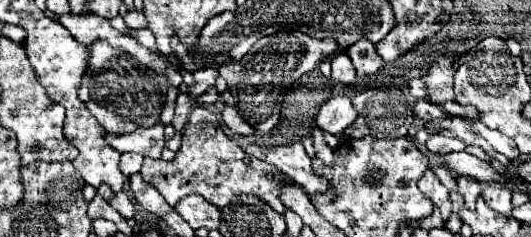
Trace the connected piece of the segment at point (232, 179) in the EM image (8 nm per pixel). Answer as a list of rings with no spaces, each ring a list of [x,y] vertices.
[[[196,106],[190,114],[188,124],[182,130],[182,146],[172,162],[144,158],[142,178],[152,184],[170,206],[176,206],[188,194],[200,194],[210,204],[224,208],[236,194],[254,194],[264,200],[274,212],[284,214],[284,204],[280,202],[280,188],[288,182],[284,174],[272,164],[246,154],[230,136],[224,134],[218,118],[204,106]]]

